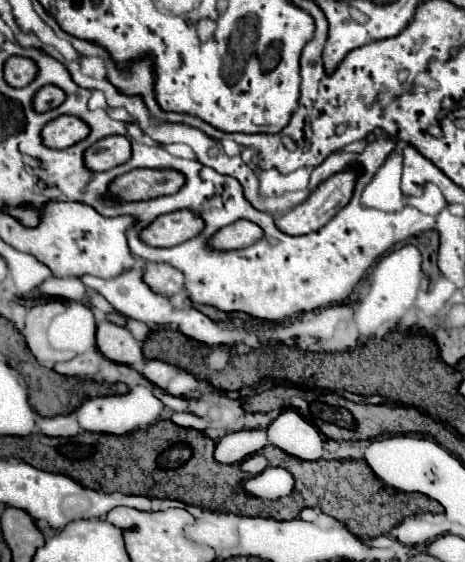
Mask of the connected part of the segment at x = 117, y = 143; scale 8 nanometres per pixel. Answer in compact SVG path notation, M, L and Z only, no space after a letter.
M112 135L96 141L86 153L84 163L92 171L108 171L132 157L132 143L124 135Z

